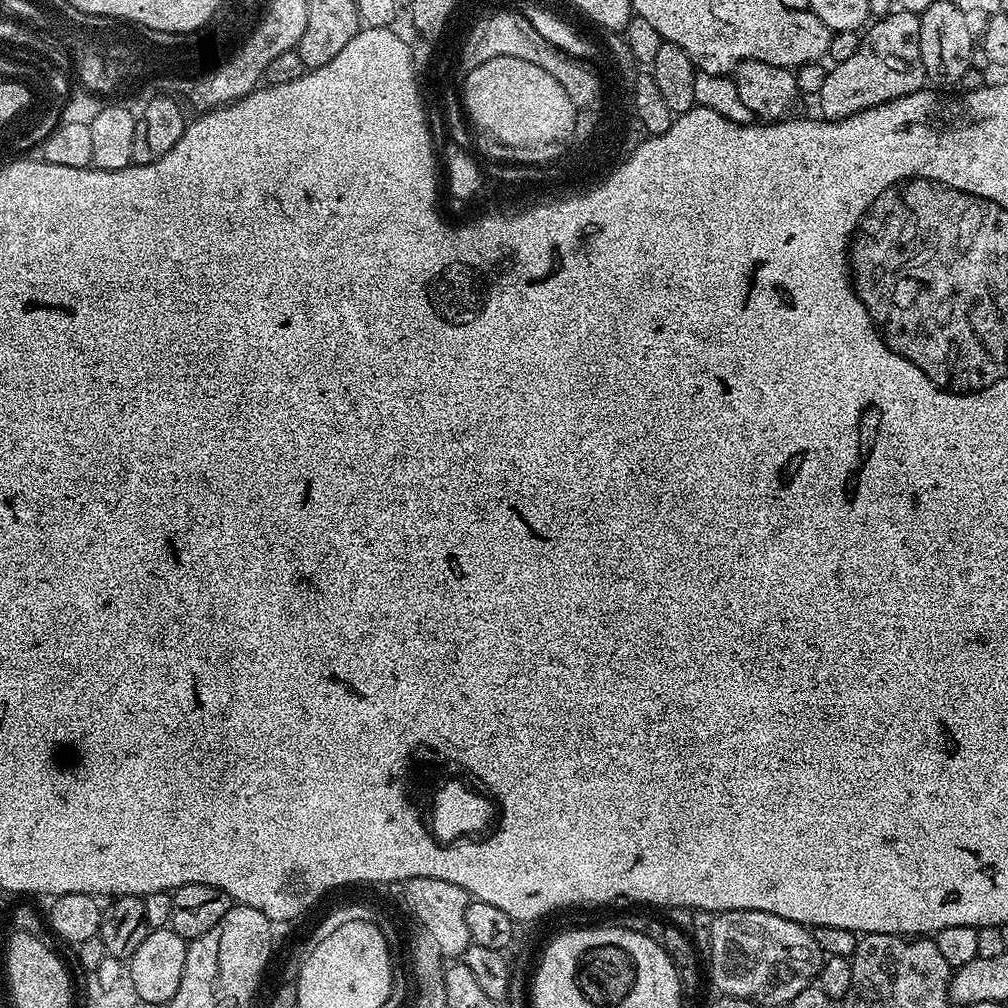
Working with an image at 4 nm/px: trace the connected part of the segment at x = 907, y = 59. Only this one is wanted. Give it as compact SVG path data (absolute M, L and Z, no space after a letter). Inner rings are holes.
M892 10L867 25L853 56L825 71L818 97L819 115L826 120L845 120L847 116L879 109L879 104L899 102L919 93L923 84L926 77L920 49L920 17L914 12Z

